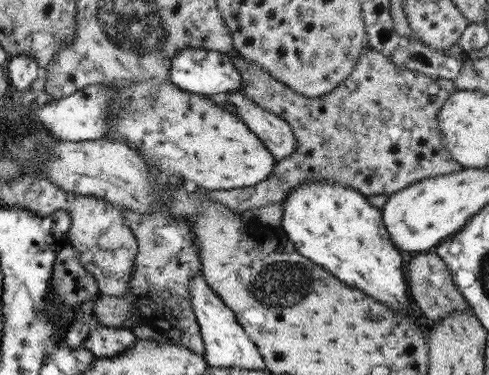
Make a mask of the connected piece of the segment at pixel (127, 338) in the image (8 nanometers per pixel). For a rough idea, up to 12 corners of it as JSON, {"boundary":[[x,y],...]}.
{"boundary":[[97,326],[81,347],[111,357],[138,339],[131,329]]}

